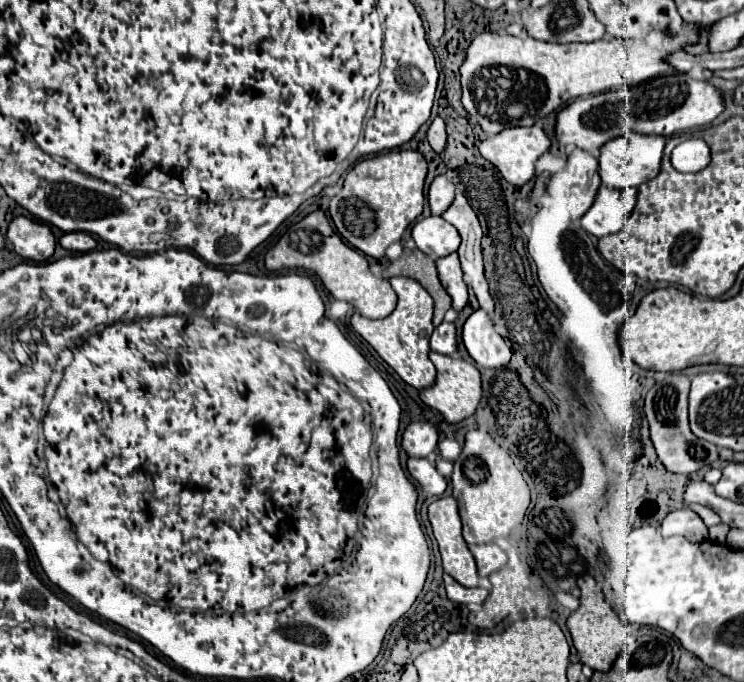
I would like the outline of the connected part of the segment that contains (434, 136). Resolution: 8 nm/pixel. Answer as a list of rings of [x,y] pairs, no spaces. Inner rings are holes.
[[[436,116],[432,120],[426,136],[428,136],[428,142],[430,142],[432,150],[440,154],[444,150],[444,146],[446,146],[446,126],[444,126],[444,120],[440,116]]]

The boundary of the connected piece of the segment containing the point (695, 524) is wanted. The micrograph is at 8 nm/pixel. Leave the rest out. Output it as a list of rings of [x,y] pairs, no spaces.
[[[688,508],[670,512],[666,516],[666,520],[662,522],[662,530],[664,530],[666,536],[670,536],[670,534],[682,534],[688,540],[698,540],[698,542],[704,542],[708,538],[706,524],[700,520],[700,516],[696,516]]]

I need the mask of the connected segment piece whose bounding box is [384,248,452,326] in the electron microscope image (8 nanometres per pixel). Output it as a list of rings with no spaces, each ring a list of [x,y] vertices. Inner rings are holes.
[[[404,248],[402,256],[398,260],[394,260],[386,270],[384,270],[386,278],[392,276],[408,276],[418,280],[428,294],[434,298],[434,326],[438,326],[444,320],[446,310],[452,306],[452,300],[448,296],[448,292],[442,288],[438,274],[436,274],[436,264],[432,258],[428,258],[424,252],[420,250],[408,250]]]

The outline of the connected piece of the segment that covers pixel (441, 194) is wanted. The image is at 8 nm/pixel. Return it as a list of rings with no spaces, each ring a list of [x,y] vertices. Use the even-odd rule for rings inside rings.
[[[436,176],[430,184],[428,190],[428,202],[430,202],[430,210],[434,216],[440,216],[454,200],[454,184],[444,176]]]

